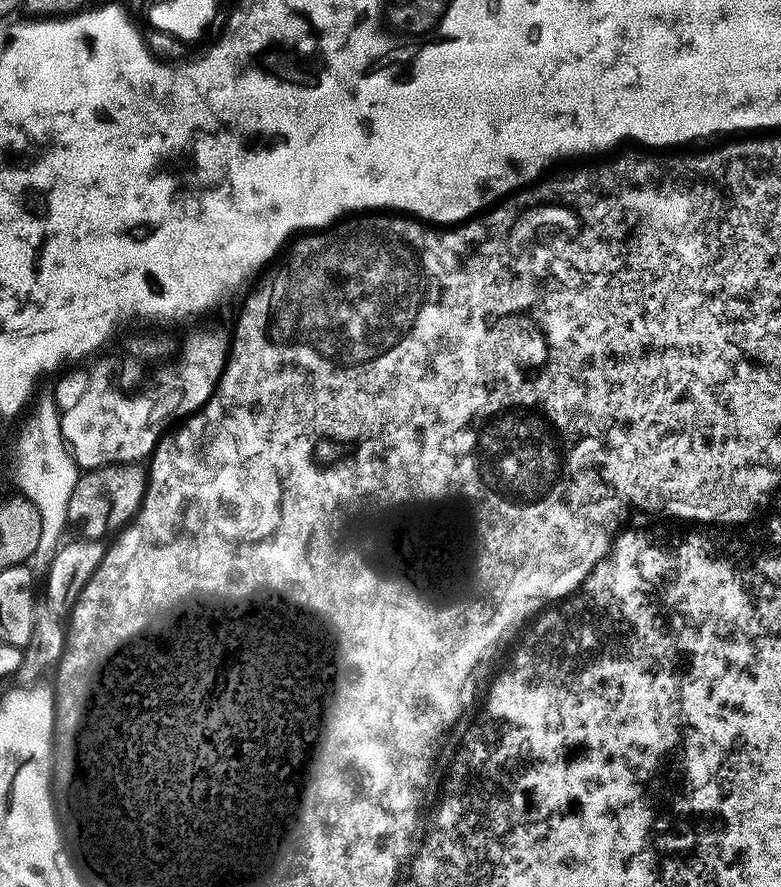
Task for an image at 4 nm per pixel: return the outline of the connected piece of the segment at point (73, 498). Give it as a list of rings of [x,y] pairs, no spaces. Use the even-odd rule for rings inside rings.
[[[143,463],[107,464],[101,468],[89,468],[78,478],[74,494],[70,494],[68,522],[85,540],[104,540],[107,532],[115,533],[124,527],[144,501],[148,485],[148,473]]]

